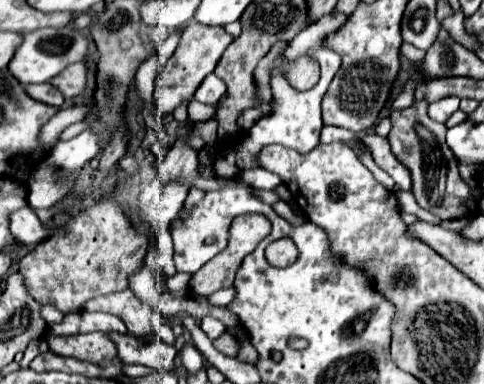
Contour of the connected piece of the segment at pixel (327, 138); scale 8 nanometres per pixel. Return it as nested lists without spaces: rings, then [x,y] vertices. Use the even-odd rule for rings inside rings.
[[[325,126],[321,130],[321,142],[323,144],[331,144],[331,142],[351,142],[349,138],[349,130],[345,128],[337,128],[337,126]]]

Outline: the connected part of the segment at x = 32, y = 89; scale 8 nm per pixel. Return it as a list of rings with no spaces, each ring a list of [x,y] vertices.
[[[29,84],[29,86],[25,86],[25,92],[31,98],[35,98],[37,102],[45,102],[45,104],[55,106],[55,108],[59,108],[65,102],[63,94],[51,84]]]

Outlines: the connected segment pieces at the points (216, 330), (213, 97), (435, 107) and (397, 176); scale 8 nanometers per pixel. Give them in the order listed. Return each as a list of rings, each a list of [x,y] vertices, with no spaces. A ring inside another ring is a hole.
[[[205,316],[203,320],[201,320],[201,330],[211,338],[211,340],[217,340],[223,332],[225,332],[225,326],[223,326],[223,322],[219,322],[219,320],[215,320],[215,318],[211,318],[211,316]]]
[[[209,74],[209,78],[197,88],[195,92],[195,100],[203,102],[203,104],[215,104],[223,94],[225,94],[225,82],[219,80],[215,74]]]
[[[447,96],[429,104],[429,118],[433,118],[435,122],[445,122],[455,110],[459,110],[459,98]]]
[[[369,132],[363,136],[363,140],[367,142],[367,146],[371,148],[371,154],[373,154],[373,160],[375,164],[385,170],[394,182],[397,182],[402,190],[411,190],[411,174],[409,174],[409,168],[403,166],[395,154],[391,152],[391,146],[389,146],[389,140],[375,134],[375,132]]]

